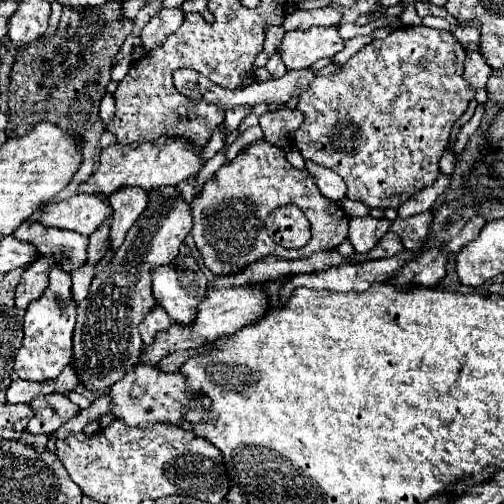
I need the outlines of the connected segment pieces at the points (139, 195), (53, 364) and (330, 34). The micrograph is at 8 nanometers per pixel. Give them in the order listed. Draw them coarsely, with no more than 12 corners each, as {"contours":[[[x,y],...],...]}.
{"contours":[[[136,187],[112,193],[110,247],[116,253],[128,229],[148,207],[148,193]],[[50,269],[26,309],[14,371],[48,381],[72,361],[72,279]],[[338,29],[286,31],[276,53],[306,69],[342,47]]]}

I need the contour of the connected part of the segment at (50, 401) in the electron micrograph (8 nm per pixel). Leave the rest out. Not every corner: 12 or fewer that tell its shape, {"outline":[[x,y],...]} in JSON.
{"outline":[[58,393],[32,401],[36,415],[26,425],[32,435],[50,435],[80,413]]}

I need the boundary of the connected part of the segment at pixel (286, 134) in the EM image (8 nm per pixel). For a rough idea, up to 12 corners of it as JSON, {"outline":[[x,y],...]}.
{"outline":[[298,109],[266,111],[264,141],[286,149],[304,121]]}

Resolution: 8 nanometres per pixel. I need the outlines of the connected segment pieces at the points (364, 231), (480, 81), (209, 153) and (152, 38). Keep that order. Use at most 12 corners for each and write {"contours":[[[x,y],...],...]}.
{"contours":[[[352,217],[348,241],[368,253],[388,231],[388,219]],[[468,53],[466,81],[476,89],[476,101],[486,103],[488,69],[484,57]],[[224,124],[213,132],[202,158],[211,159],[225,144]],[[160,9],[140,33],[144,51],[182,25],[180,9]]]}

